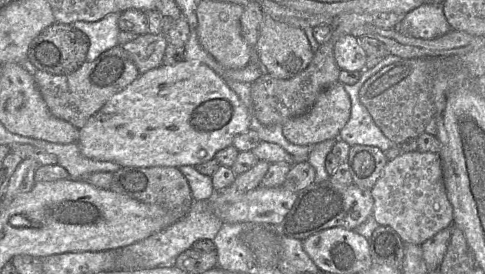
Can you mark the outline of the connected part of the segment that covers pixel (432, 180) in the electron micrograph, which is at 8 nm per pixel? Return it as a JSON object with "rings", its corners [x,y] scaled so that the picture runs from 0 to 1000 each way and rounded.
{"rings":[[[852,551],[800,584],[763,701],[771,730],[767,788],[784,825],[806,828],[833,887],[868,894],[934,818],[907,562]]]}

